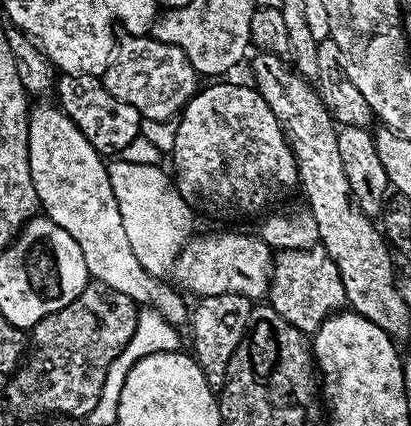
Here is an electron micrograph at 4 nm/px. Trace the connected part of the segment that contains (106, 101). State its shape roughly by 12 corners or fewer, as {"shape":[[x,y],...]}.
{"shape":[[90,75],[55,100],[101,155],[140,136],[140,113]]}

